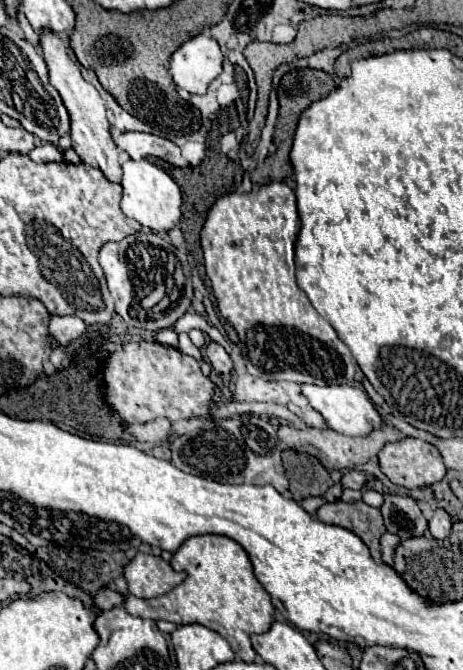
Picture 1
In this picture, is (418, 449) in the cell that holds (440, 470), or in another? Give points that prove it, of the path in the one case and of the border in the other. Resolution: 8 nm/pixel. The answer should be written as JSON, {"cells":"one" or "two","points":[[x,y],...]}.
{"cells":"one","points":[[426,462]]}

